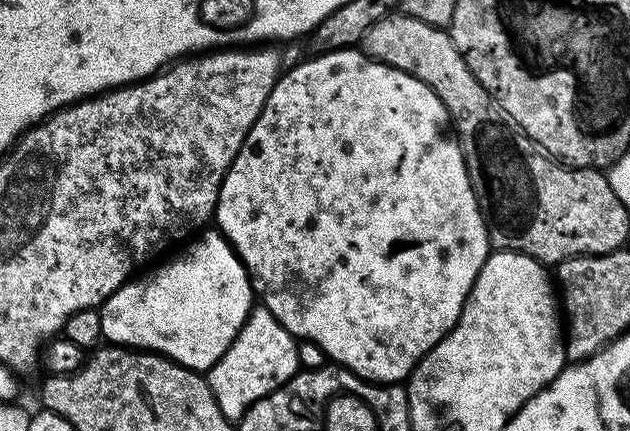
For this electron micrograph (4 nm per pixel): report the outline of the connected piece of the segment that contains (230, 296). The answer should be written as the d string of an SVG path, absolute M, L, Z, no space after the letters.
M220 233L204 235L197 237L202 239L192 240L193 247L187 248L185 255L163 264L154 275L149 275L146 279L126 281L113 296L101 304L99 310L103 321L103 336L110 344L160 353L174 363L182 363L183 366L202 373L208 372L219 361L219 357L227 353L241 326L245 324L245 318L255 306L255 292L249 282L249 275L230 247L229 240Z

